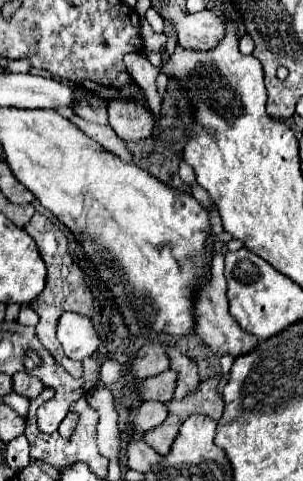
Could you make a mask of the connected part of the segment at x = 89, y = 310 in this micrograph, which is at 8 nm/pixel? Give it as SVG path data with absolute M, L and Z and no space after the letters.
M37 212L31 218L31 222L25 226L25 230L37 242L37 248L39 248L39 252L41 252L45 264L47 264L47 284L45 284L45 290L35 300L29 302L29 306L39 314L39 324L35 326L37 328L37 336L39 336L41 344L55 356L55 360L59 364L63 364L65 368L73 368L75 362L71 362L65 356L65 352L63 352L63 348L61 348L61 344L59 344L59 340L55 336L55 326L57 326L59 316L63 312L67 312L67 310L81 312L83 316L91 316L93 314L91 290L89 290L89 286L85 282L85 276L83 276L81 268L71 260L71 256L67 252L67 238L65 238L65 234L59 230L57 224L51 222L51 218L47 214L39 214Z

